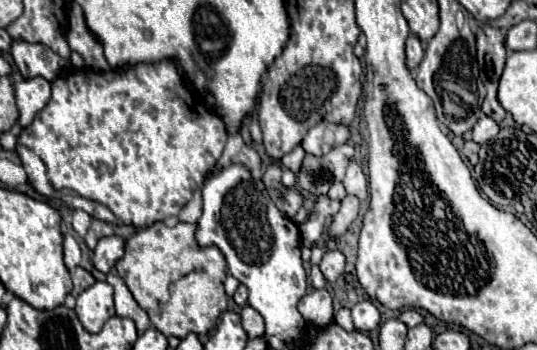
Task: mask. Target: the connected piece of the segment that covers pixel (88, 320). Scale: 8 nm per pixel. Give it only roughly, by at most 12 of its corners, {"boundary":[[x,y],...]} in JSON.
{"boundary":[[96,282],[74,310],[90,334],[114,316],[114,288]]}

